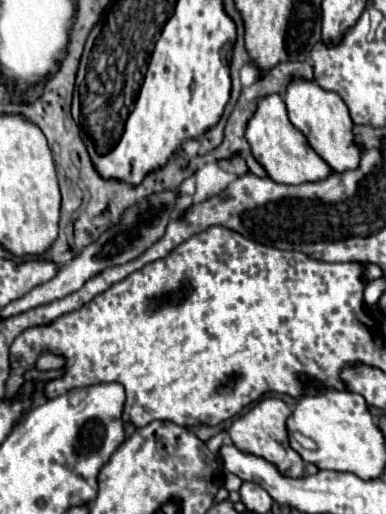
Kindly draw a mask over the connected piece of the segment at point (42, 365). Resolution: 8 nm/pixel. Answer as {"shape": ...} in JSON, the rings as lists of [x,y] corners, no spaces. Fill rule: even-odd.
{"shape":[[[50,352],[43,353],[37,360],[36,368],[40,371],[55,370],[62,367],[65,363],[63,356],[57,356]]]}

